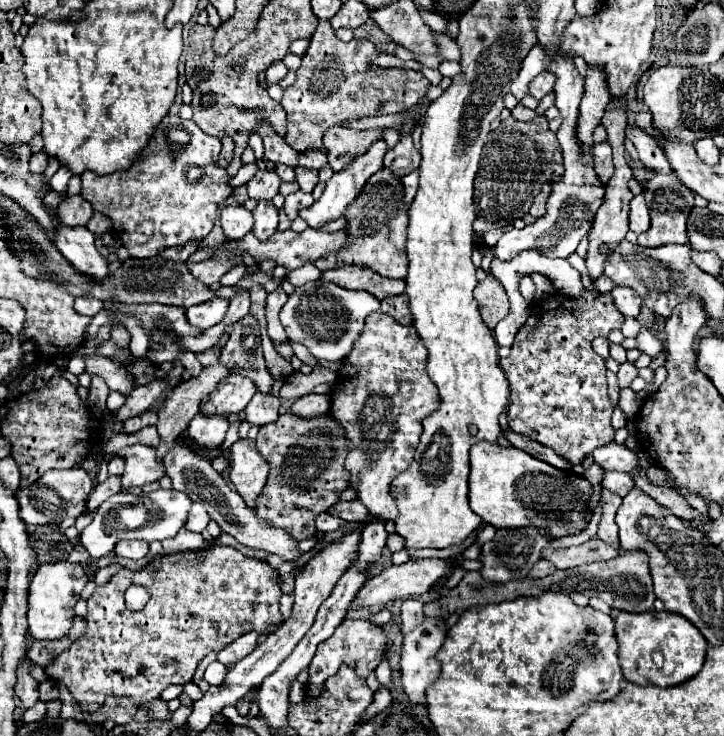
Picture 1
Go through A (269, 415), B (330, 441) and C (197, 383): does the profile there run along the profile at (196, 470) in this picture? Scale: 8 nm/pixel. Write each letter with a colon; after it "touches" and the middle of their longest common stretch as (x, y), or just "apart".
A: apart
B: touches (274, 525)
C: touches (172, 442)

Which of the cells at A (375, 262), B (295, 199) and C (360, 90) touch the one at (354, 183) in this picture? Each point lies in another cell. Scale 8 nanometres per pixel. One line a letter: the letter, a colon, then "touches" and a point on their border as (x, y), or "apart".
A: touches (358, 191)
B: touches (304, 207)
C: apart

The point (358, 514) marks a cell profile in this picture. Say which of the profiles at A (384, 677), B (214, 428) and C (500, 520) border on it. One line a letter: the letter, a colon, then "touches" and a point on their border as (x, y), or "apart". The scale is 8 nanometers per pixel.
A: apart
B: apart
C: apart

